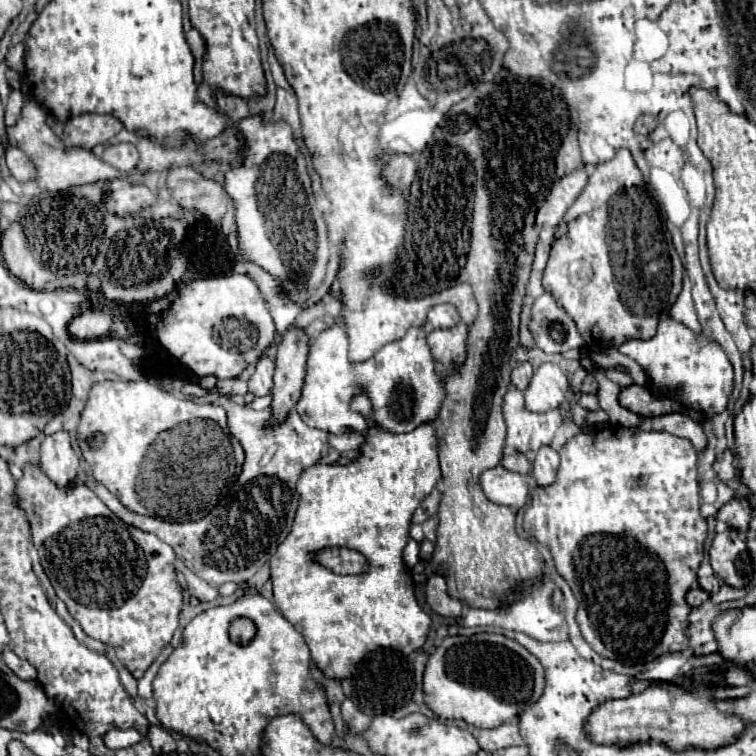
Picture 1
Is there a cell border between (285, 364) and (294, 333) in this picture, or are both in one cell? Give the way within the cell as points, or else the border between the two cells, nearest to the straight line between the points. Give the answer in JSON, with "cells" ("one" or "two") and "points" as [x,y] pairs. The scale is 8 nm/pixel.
{"cells":"one","points":[[289,346]]}

